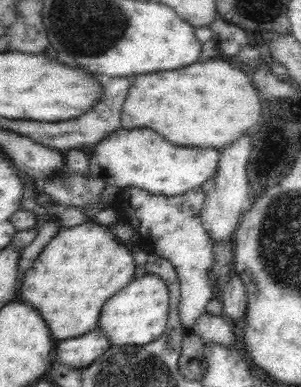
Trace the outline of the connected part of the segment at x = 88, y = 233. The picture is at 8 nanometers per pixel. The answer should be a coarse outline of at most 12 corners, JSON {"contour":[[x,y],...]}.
{"contour":[[88,220],[22,273],[55,341],[99,328],[133,280],[129,245]]}

